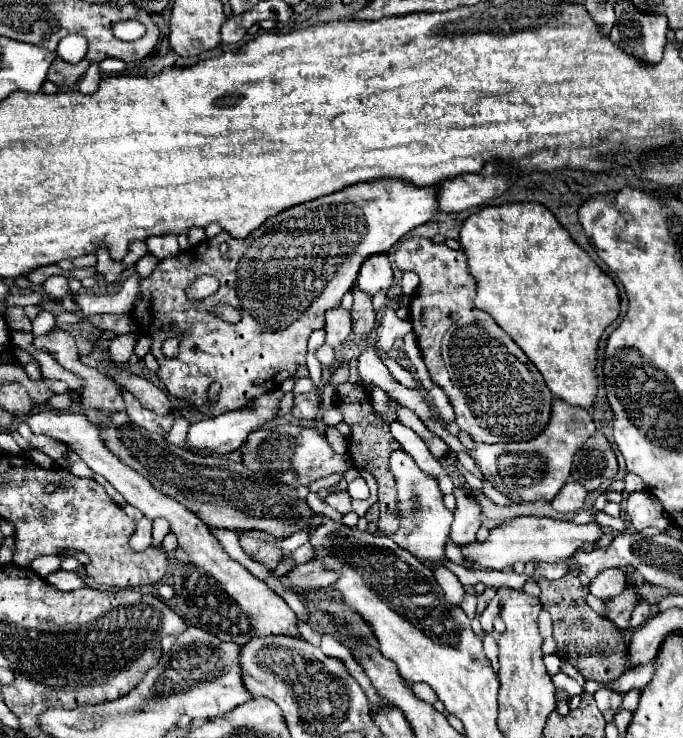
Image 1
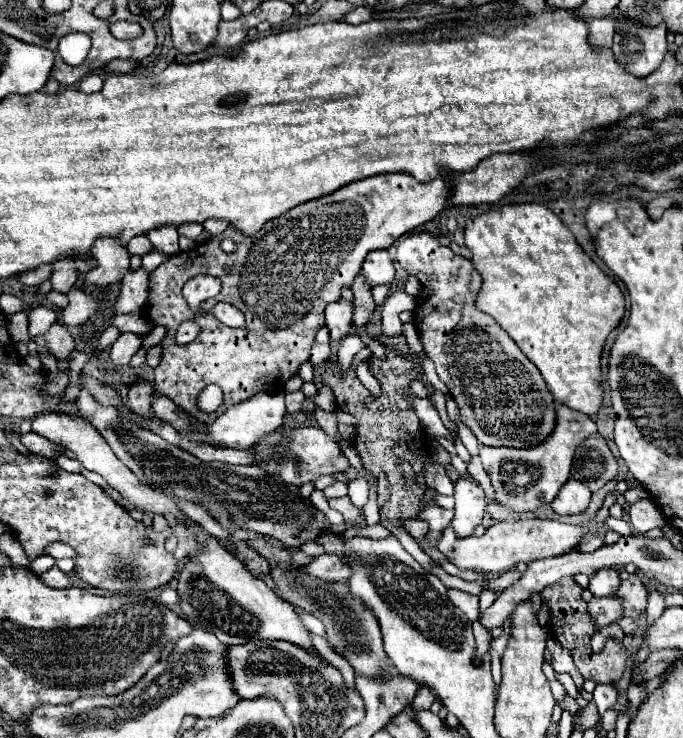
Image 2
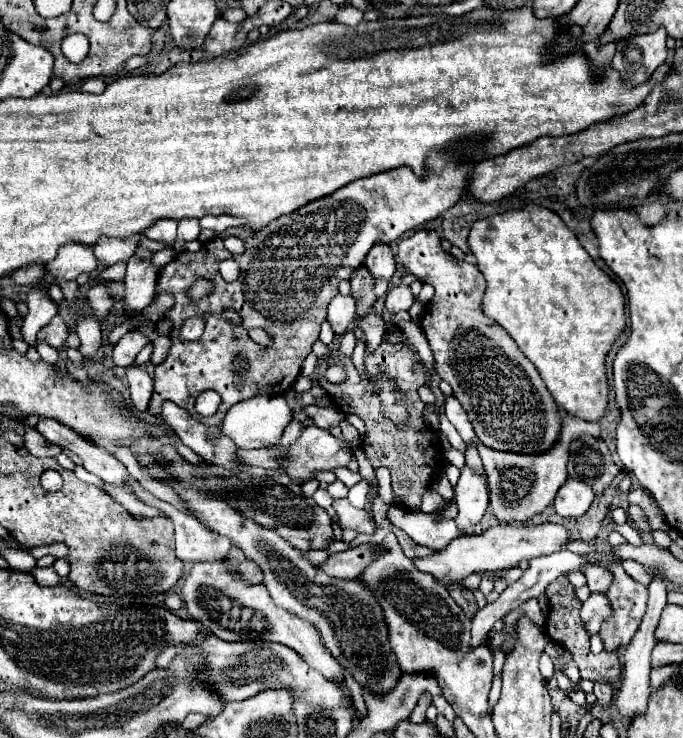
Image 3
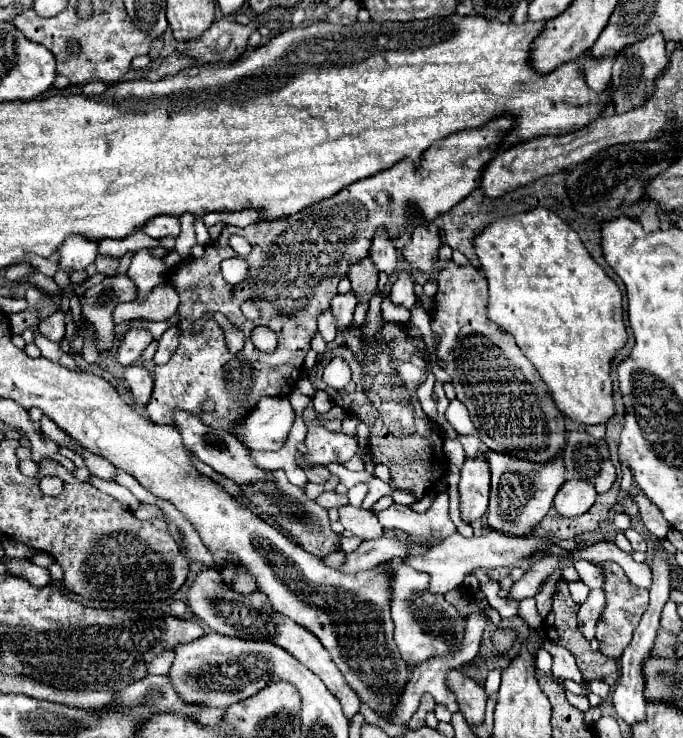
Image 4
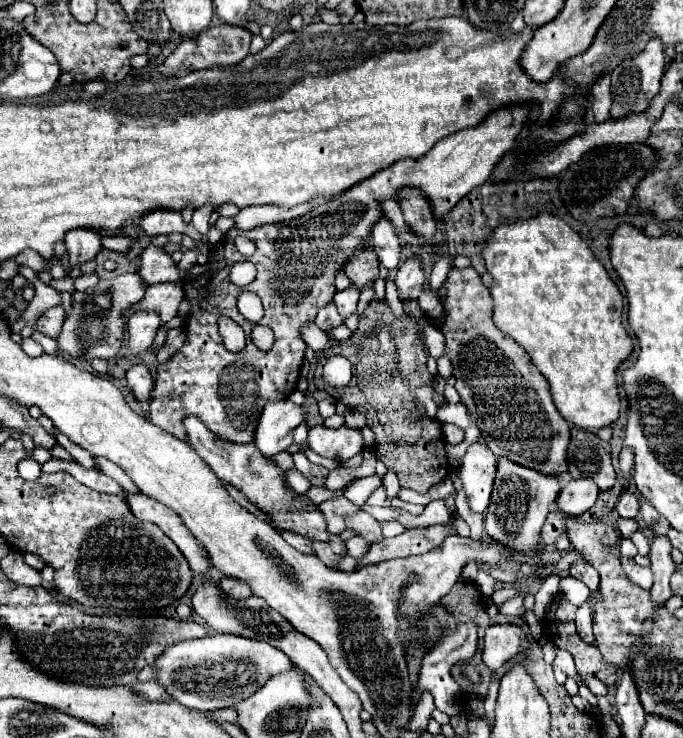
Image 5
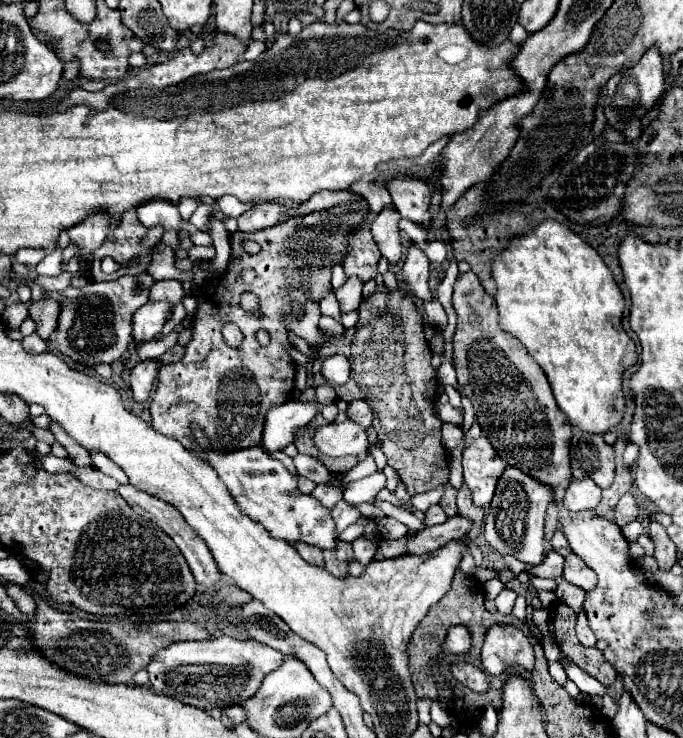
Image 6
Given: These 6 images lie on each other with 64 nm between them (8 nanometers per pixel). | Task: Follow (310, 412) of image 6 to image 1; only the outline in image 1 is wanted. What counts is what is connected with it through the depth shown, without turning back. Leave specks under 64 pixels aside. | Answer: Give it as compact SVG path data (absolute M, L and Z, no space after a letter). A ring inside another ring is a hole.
M276 390L276 392L267 392L254 398L252 400L252 406L248 408L240 408L240 410L232 410L232 412L226 412L226 414L220 414L216 418L204 418L196 424L190 426L190 432L188 432L188 446L192 448L208 448L208 450L214 450L214 452L220 452L220 454L226 454L226 452L232 452L232 450L240 450L244 440L248 440L248 434L250 432L256 432L260 430L266 422L274 420L278 416L278 408L280 408L280 398L284 396L282 390Z

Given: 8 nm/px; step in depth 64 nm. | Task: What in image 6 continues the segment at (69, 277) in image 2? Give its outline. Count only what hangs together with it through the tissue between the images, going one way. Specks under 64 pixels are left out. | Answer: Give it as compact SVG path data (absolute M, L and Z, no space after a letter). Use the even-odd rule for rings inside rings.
M96 212L96 216L88 216L80 224L68 228L70 240L78 246L80 254L92 254L102 246L108 232L112 228L112 216L104 216L104 212Z

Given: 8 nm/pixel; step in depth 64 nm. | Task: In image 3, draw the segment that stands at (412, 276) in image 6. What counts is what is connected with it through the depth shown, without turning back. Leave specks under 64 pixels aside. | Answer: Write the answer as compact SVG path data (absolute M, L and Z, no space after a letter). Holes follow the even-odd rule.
M400 284L400 286L394 286L388 296L386 296L386 308L392 310L392 312L400 312L400 310L410 310L414 302L414 296L410 292L410 286L406 284Z

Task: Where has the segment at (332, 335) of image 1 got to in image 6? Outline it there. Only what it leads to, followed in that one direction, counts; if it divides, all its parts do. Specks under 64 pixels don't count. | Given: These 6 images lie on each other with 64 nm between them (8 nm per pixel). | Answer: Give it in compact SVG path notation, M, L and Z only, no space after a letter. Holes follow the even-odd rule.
M356 276L346 278L346 282L336 290L336 298L340 302L342 312L358 310L360 302L362 302L362 288L364 288L364 282L356 280Z

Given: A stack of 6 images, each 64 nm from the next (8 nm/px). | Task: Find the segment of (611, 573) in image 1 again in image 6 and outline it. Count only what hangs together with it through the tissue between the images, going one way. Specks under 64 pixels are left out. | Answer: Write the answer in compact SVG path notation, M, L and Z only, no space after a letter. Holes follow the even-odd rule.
M572 552L564 560L564 578L586 592L596 586L596 574Z

